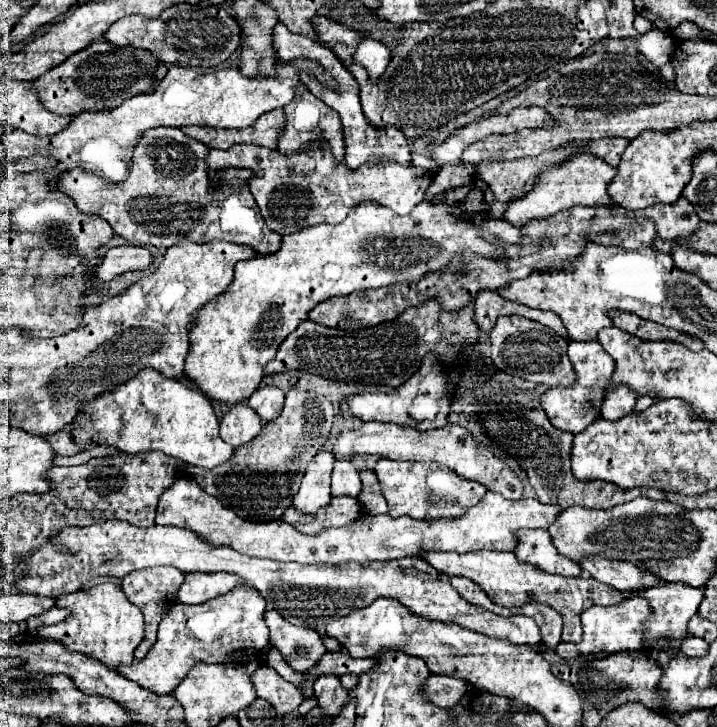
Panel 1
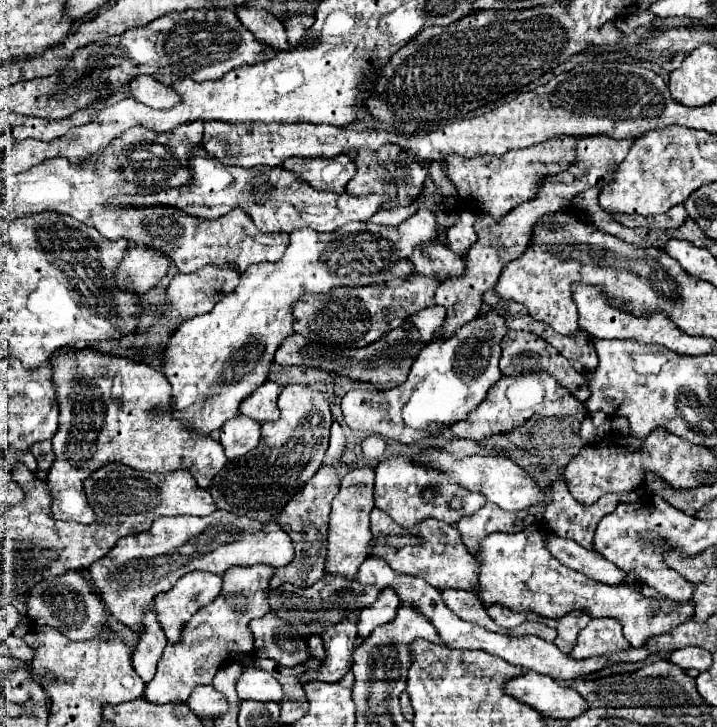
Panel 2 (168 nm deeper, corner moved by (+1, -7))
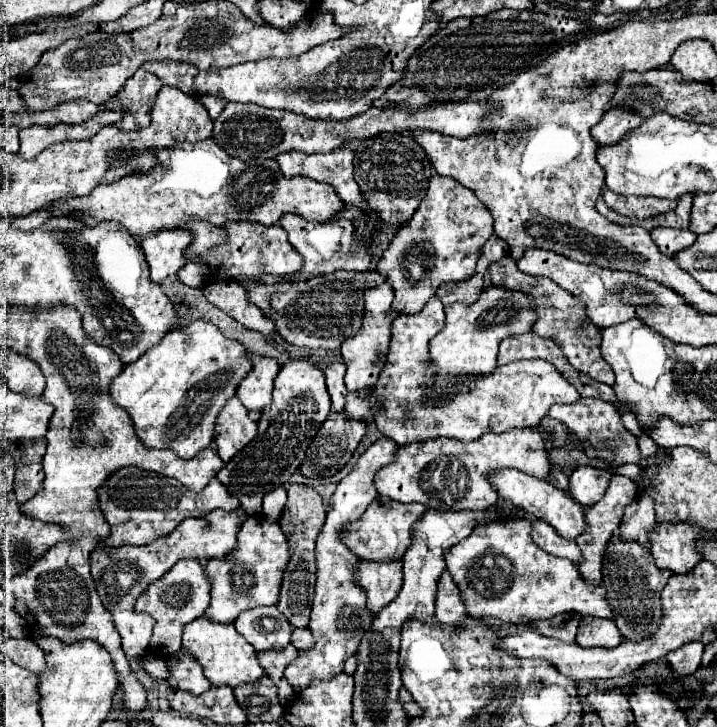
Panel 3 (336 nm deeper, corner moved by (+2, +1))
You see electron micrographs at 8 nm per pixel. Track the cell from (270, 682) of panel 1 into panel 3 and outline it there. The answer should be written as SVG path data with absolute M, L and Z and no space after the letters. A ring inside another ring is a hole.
M199 617L185 625L183 649L189 649L197 657L207 679L215 687L219 687L219 685L237 687L243 683L255 683L265 675L265 669L259 665L257 651L253 649L251 643L245 641L245 637L241 633L237 633L237 629L233 625L221 625L221 623L209 621L205 617Z

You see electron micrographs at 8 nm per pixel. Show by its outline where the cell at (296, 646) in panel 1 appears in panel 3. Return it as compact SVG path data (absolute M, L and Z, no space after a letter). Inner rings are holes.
M275 605L243 611L233 625L257 651L287 647L293 631L291 623Z

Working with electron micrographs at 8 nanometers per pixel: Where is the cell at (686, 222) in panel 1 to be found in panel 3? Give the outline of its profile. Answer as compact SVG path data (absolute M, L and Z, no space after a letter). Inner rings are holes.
M605 191L603 199L613 211L627 217L657 217L677 207L677 201L665 201L653 197L621 197L613 195L611 191Z

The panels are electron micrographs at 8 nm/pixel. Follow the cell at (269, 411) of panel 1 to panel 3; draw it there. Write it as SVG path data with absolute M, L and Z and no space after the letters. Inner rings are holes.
M251 355L253 371L239 383L237 397L249 411L263 411L271 403L273 381L279 373L279 363L269 357Z

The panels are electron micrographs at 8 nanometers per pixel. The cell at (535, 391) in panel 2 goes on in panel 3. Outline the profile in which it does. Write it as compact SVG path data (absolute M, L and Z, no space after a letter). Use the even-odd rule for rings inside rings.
M435 295L419 313L413 315L399 315L391 325L391 343L387 353L387 363L381 371L381 377L375 385L375 393L383 403L383 411L377 413L375 425L385 435L391 437L397 445L409 445L417 441L427 441L435 437L453 437L461 441L479 439L483 433L503 433L509 429L525 429L535 427L547 415L549 407L555 403L577 403L581 395L577 389L545 359L525 359L513 361L509 365L497 367L493 375L485 375L483 379L473 379L473 383L463 383L467 391L459 391L457 395L449 397L445 403L427 403L423 399L423 387L431 385L435 375L435 367L429 363L429 339L445 325L445 307L441 299Z

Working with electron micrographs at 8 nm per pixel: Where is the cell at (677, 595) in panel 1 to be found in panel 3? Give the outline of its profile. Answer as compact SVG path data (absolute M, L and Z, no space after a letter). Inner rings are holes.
M509 519L475 527L475 531L453 545L445 555L447 569L453 575L471 617L495 617L503 623L523 623L529 619L551 619L561 613L581 613L591 617L615 619L607 601L607 589L581 577L577 565L545 553L531 539L529 519ZM487 553L509 559L509 565L487 563Z

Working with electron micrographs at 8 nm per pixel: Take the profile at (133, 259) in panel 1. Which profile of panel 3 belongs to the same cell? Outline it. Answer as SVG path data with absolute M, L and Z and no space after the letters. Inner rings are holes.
M181 229L159 231L141 241L141 249L151 269L151 281L161 283L165 277L175 275L183 265L183 251L191 243L191 235Z

